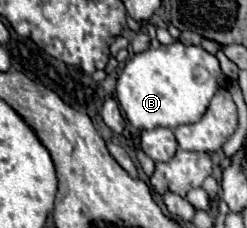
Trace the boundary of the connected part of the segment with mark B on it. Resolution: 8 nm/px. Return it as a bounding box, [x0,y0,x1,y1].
[116,40,228,130]

